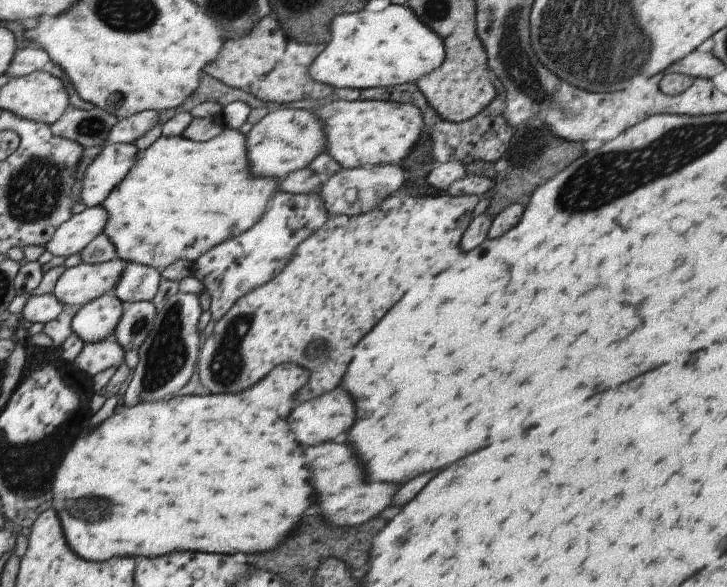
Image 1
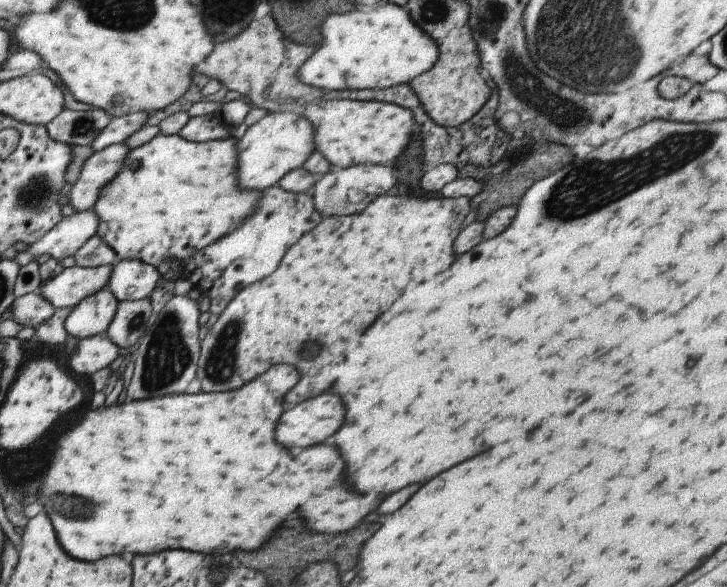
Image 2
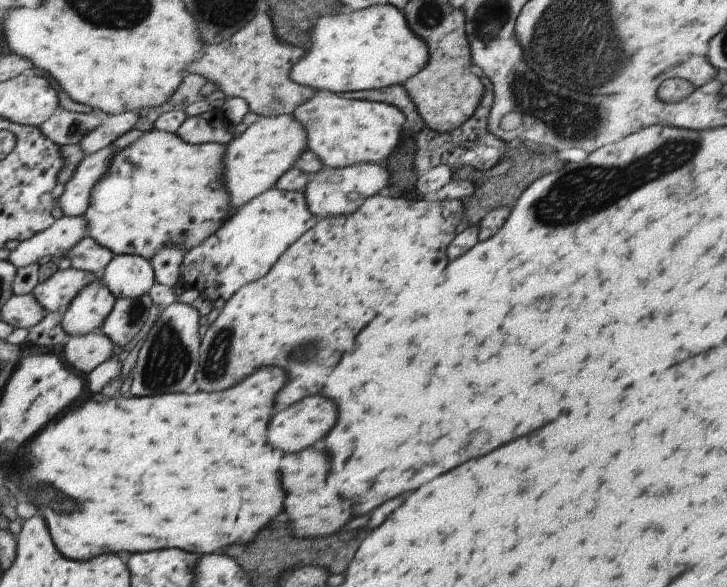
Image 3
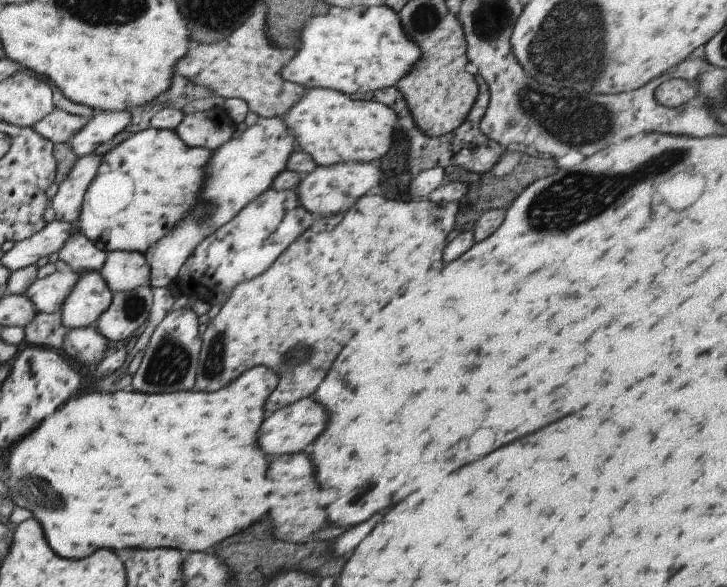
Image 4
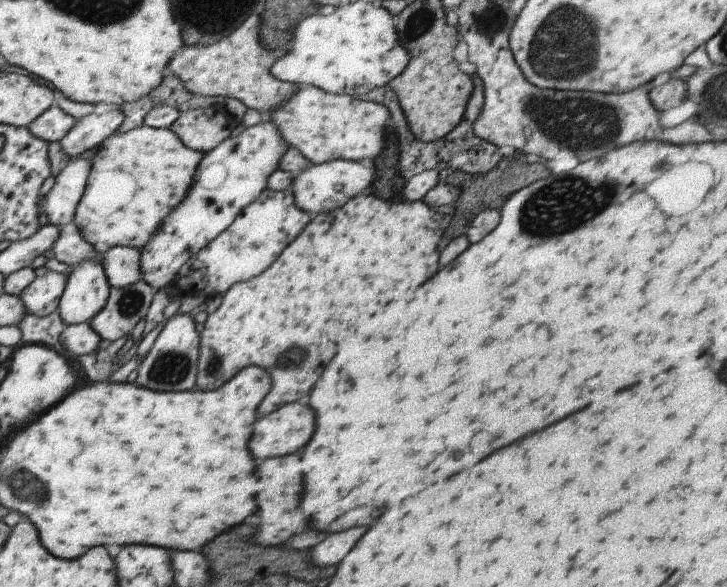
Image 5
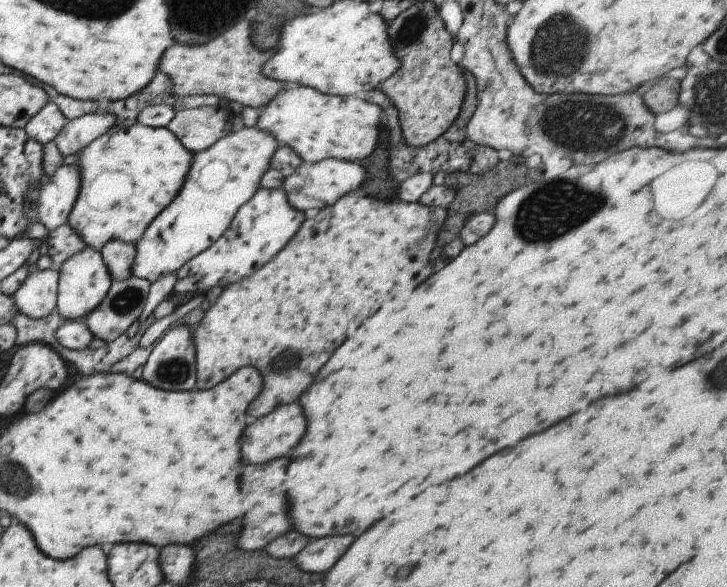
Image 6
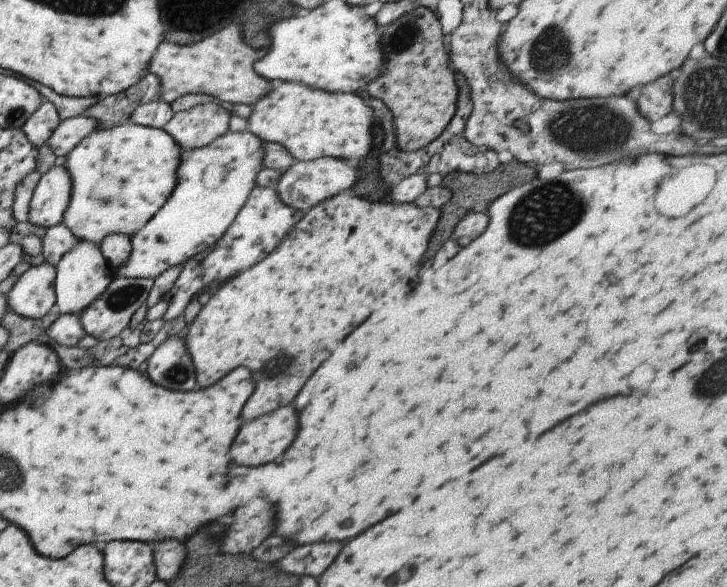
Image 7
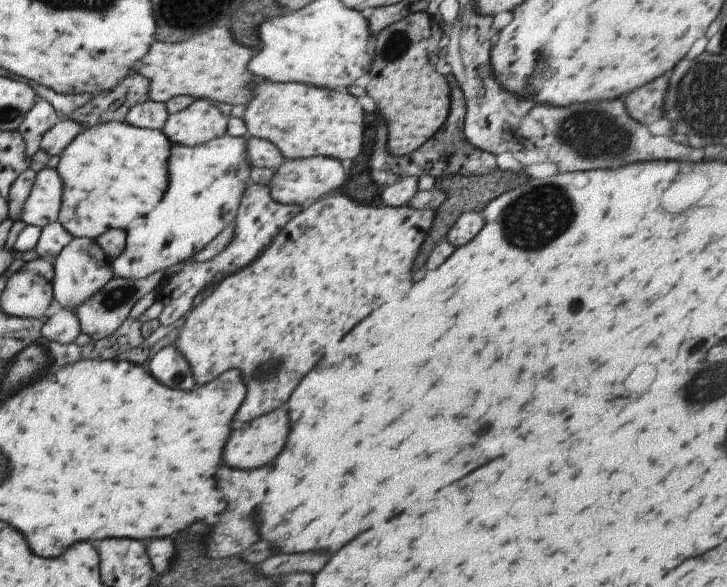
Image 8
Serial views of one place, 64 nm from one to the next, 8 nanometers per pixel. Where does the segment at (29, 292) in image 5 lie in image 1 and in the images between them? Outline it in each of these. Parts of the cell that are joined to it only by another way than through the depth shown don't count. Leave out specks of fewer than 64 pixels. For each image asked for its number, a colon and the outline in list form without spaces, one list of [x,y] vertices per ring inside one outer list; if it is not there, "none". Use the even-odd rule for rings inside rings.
1: [[[121,258],[103,262],[103,264],[79,264],[67,268],[63,276],[59,276],[51,294],[65,306],[81,308],[107,292],[113,292],[119,284],[119,278],[125,270],[127,262]]]
2: [[[113,264],[99,268],[81,268],[81,266],[65,268],[53,280],[43,282],[37,294],[47,298],[55,306],[55,310],[75,308],[79,302],[107,288],[113,268],[115,268]]]
3: [[[75,268],[57,270],[51,278],[39,282],[31,294],[45,308],[45,312],[55,312],[61,308],[65,310],[83,288],[87,288],[99,278],[101,278],[99,274]]]
4: [[[73,270],[53,272],[47,278],[35,280],[29,286],[29,290],[25,292],[25,296],[33,302],[37,312],[53,314],[53,312],[59,312],[63,308],[63,302],[67,300],[71,290],[75,288],[77,280],[79,280],[79,274]]]

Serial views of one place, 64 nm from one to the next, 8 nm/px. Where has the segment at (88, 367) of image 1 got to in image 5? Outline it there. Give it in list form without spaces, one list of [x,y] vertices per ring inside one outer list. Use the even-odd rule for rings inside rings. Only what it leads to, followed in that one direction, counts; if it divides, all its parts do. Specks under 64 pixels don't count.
[[[69,324],[59,334],[59,344],[69,356],[87,356],[99,354],[97,344],[101,338],[89,328],[89,324]]]

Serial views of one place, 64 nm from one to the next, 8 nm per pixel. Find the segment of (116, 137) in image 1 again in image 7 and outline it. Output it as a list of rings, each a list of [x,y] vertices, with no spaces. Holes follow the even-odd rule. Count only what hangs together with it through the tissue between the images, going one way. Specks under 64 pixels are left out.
[[[89,116],[69,118],[59,122],[59,126],[45,140],[45,146],[53,150],[55,158],[59,158],[59,156],[65,156],[71,148],[75,148],[75,144],[81,142],[85,136],[89,136],[93,130],[99,130],[99,124],[95,118],[89,118]]]

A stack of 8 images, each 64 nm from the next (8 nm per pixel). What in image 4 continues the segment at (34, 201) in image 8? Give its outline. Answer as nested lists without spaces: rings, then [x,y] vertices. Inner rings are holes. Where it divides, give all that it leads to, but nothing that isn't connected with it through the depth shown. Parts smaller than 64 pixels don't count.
[[[89,154],[79,158],[65,176],[65,180],[49,192],[49,208],[55,210],[57,222],[73,224],[79,220],[85,192],[95,178],[101,160],[101,154]]]

